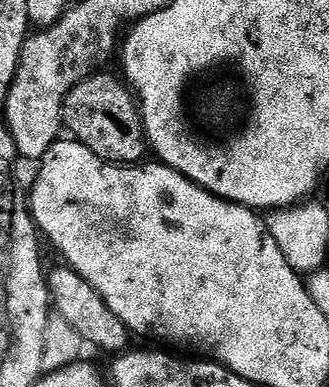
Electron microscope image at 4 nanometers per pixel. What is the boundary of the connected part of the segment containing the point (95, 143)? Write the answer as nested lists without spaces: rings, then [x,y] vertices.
[[[93,73],[90,78],[83,78],[66,96],[62,111],[62,126],[68,130],[75,141],[82,143],[94,156],[98,156],[103,162],[113,164],[136,164],[139,158],[146,154],[146,139],[144,136],[144,123],[140,117],[139,105],[129,87],[119,77],[112,74]]]

